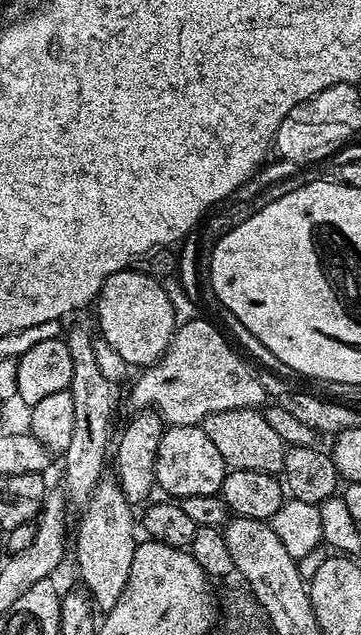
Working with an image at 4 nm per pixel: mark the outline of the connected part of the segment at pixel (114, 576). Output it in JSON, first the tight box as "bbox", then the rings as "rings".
{"bbox":[73,476,137,614],"rings":[[[104,476],[103,480],[97,483],[93,495],[86,505],[82,506],[83,518],[79,521],[79,531],[73,535],[73,549],[75,545],[75,565],[79,568],[79,577],[82,588],[86,590],[100,614],[107,614],[121,599],[121,591],[125,591],[125,583],[129,583],[129,567],[133,567],[133,555],[136,553],[137,537],[134,529],[137,529],[137,513],[134,513],[132,502],[125,499],[118,481],[114,476]]]}

